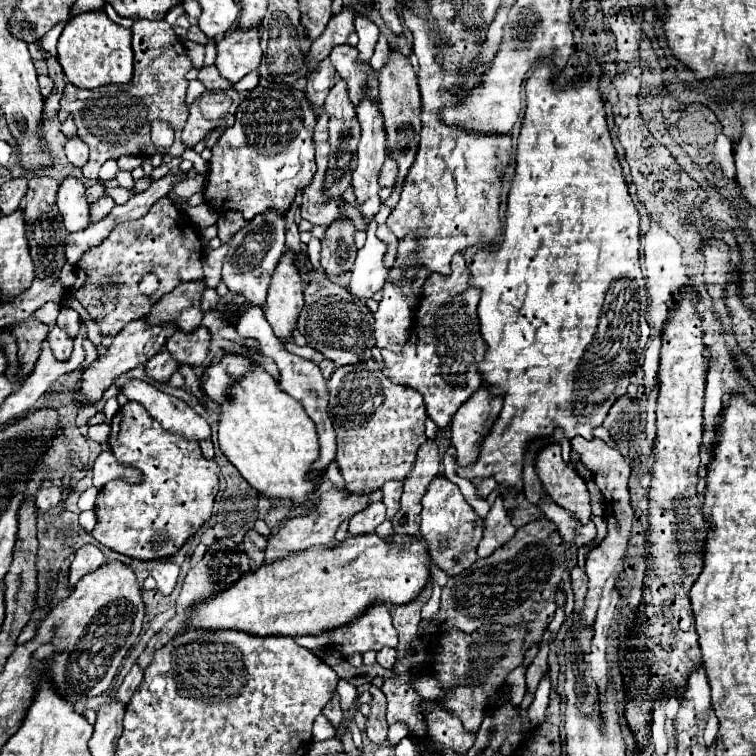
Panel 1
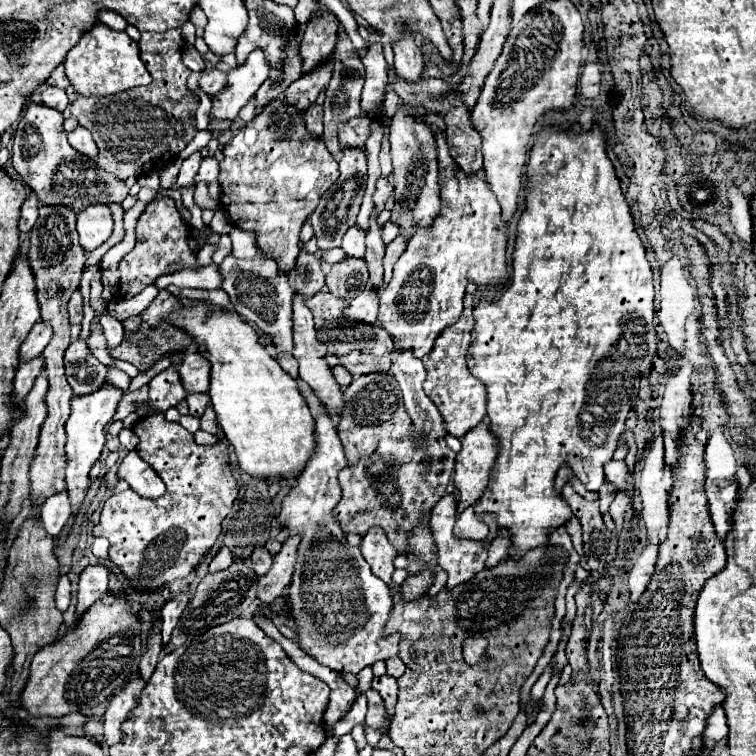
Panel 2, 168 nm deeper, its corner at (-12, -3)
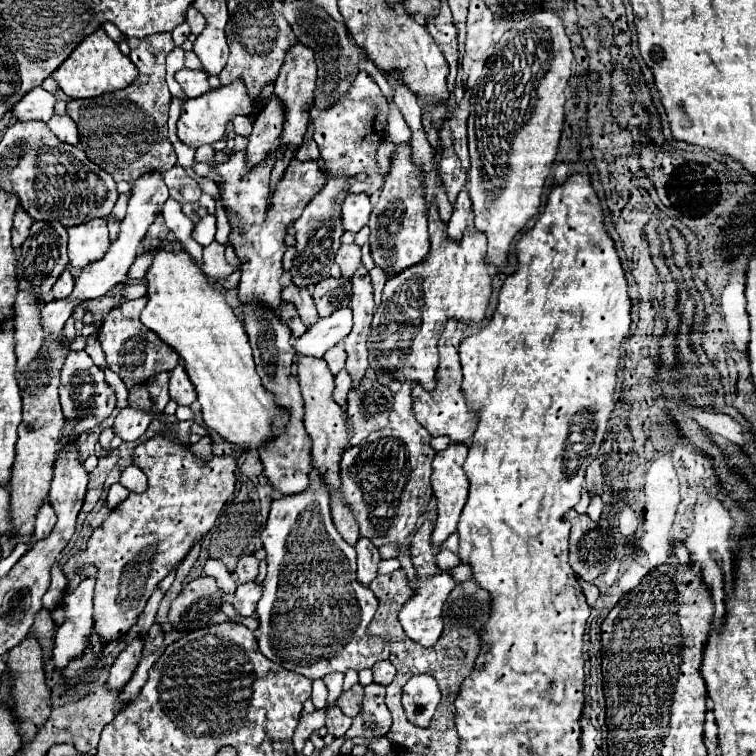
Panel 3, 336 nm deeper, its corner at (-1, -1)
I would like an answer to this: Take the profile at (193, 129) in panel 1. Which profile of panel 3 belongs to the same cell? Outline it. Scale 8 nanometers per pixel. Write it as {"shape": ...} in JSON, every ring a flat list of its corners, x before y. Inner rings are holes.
{"shape":[[175,165,173,169,169,169,165,175,165,183,169,187,169,193,171,193,171,199,179,201,181,205,185,203,197,203,199,197,201,197,201,187,195,179,191,177,185,177,185,169]]}

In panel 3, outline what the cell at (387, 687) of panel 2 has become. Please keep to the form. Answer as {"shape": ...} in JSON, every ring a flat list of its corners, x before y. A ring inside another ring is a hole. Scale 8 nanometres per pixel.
{"shape":[[371,683,365,687,361,711,353,718,352,725,343,735,343,739,385,737,389,727,391,727,391,713,385,707,385,687]]}

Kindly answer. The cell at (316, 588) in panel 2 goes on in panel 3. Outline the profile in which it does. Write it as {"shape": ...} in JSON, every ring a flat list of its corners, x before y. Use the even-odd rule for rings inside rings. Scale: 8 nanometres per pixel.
{"shape":[[313,473,313,485,301,495,281,497,271,503,269,521,261,533,267,551,267,577,263,581,263,595,257,601,259,651,279,663,283,669,301,673,307,679,321,679,331,671,345,673,347,669,371,669,377,661,389,659,389,643,381,637,367,635,367,625,377,611,377,597,369,587,361,587,355,575,355,547,351,547,337,533,331,521,329,491,325,483]]}

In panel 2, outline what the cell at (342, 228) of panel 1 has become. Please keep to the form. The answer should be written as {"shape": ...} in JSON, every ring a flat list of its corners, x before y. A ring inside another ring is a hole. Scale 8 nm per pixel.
{"shape":[[344,257,342,261,334,263,326,275,326,287,336,297,350,301,352,297,360,295,368,285,368,267,364,259]]}

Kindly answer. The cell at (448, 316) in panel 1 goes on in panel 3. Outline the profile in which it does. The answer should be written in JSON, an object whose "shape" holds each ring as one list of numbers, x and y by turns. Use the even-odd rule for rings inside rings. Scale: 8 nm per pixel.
{"shape":[[449,321,447,329,443,331,439,339,439,355,441,355,441,367,439,367,439,381,433,391,425,391,423,387,413,387,413,413,415,419,429,431,431,437,447,435,453,443,469,443,475,427,477,427,477,415,469,411,463,395,461,395,461,363,459,363,459,345,461,339,471,335,475,329,465,329,457,321]]}

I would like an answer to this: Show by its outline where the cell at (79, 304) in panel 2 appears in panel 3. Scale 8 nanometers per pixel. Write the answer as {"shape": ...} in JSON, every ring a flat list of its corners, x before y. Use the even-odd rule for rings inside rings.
{"shape":[[67,265,67,269,59,275,57,283,53,285,53,295,59,295,59,297,65,297,65,295,71,295,73,291,73,273,71,273,71,267]]}

